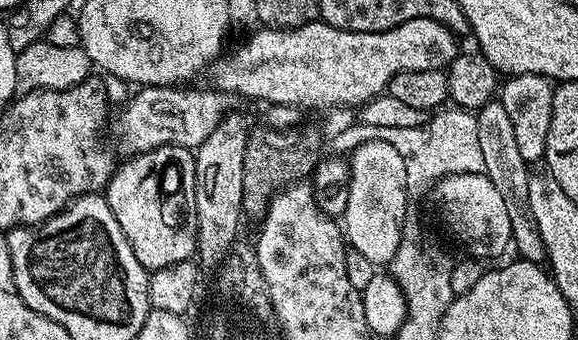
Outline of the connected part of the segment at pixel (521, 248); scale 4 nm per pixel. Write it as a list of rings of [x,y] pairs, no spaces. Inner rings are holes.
[[[493,98],[475,113],[477,121],[478,143],[481,144],[483,173],[489,178],[492,185],[499,191],[505,208],[509,215],[510,228],[512,234],[512,244],[516,254],[531,264],[545,263],[545,244],[541,235],[538,234],[537,223],[534,222],[533,212],[530,210],[529,182],[531,173],[527,160],[522,158],[515,141],[513,125],[498,98]]]

